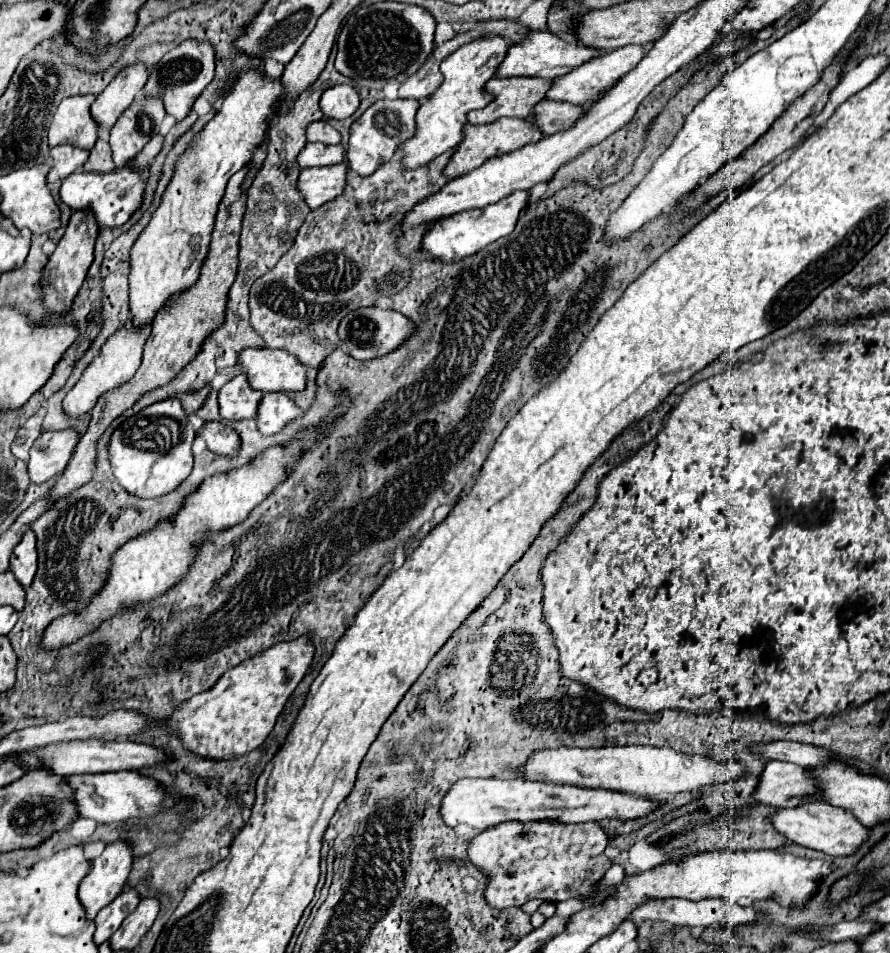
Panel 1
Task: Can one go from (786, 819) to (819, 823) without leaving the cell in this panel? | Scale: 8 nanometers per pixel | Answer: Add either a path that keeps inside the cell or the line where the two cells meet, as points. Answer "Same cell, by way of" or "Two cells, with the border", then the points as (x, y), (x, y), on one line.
Same cell, by way of (807, 821)

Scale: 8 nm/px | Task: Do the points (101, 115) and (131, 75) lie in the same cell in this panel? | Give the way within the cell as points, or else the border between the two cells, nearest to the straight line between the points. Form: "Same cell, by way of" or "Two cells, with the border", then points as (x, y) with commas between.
Same cell, by way of (121, 97)

